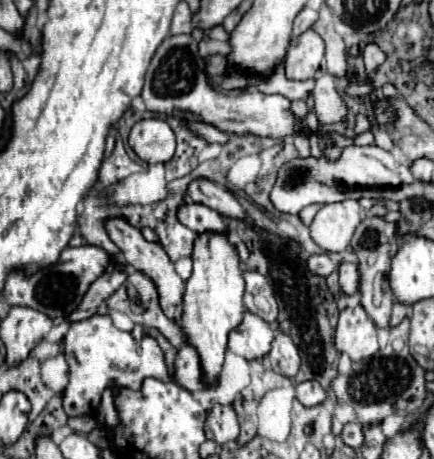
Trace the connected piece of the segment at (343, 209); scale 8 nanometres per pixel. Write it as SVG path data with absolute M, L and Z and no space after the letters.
M340 201L334 205L324 205L316 213L310 225L310 235L314 243L320 245L324 251L344 251L358 223L360 223L358 201Z

